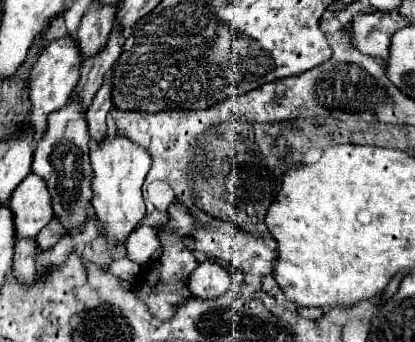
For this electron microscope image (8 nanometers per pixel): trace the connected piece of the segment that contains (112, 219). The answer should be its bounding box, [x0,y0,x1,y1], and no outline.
[90,137,150,245]

